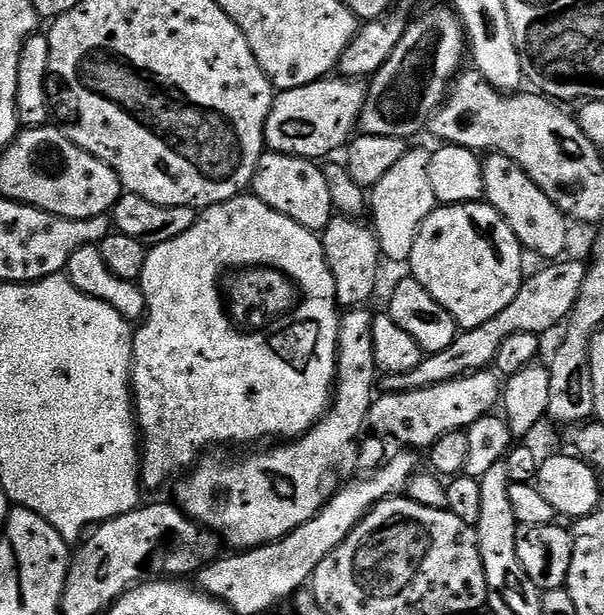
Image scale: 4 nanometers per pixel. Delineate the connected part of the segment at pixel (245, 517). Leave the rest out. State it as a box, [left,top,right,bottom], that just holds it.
[175,309,378,551]

